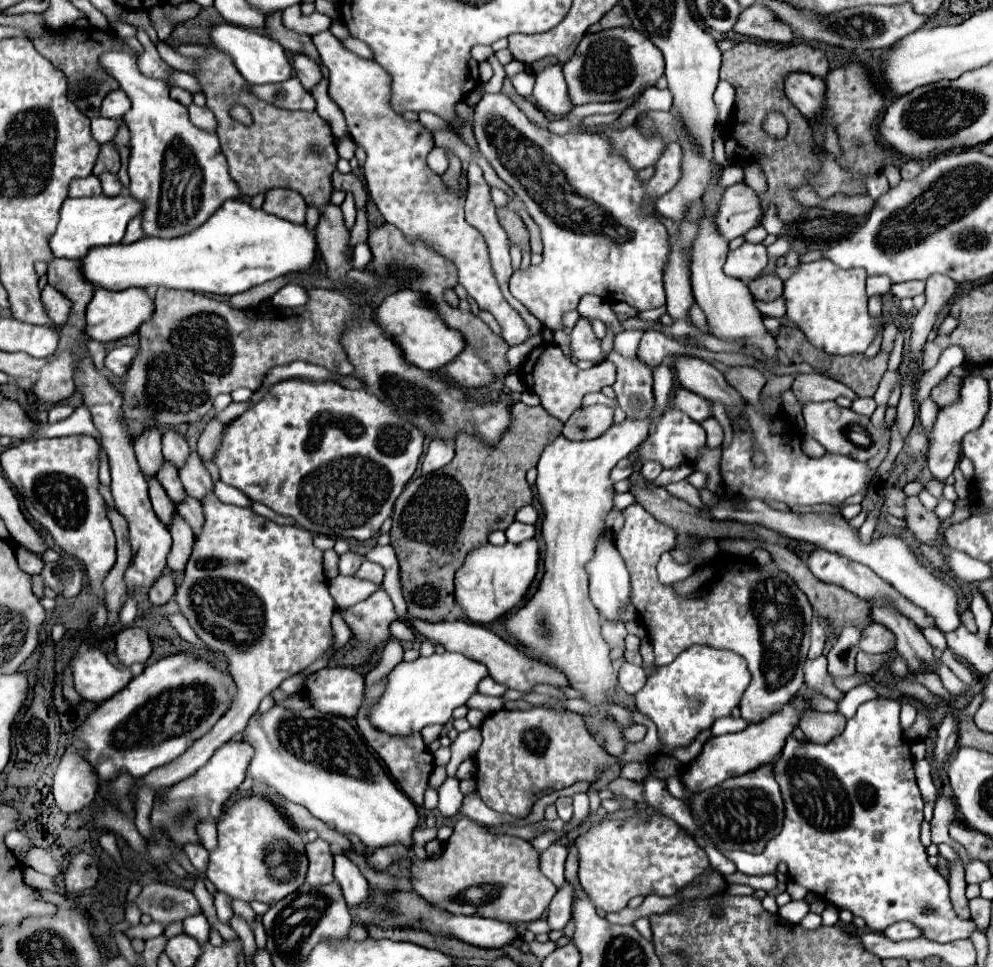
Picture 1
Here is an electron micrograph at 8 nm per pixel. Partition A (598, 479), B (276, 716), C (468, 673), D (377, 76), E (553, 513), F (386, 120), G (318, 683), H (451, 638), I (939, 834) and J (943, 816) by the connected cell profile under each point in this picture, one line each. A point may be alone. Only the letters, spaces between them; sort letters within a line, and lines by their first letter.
A E
B
C
D F
G
H
I J

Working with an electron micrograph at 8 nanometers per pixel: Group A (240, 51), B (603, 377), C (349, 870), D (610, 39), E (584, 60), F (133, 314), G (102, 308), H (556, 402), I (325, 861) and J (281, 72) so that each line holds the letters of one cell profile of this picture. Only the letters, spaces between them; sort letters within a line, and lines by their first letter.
A J
B H
C
D E
F G
I

